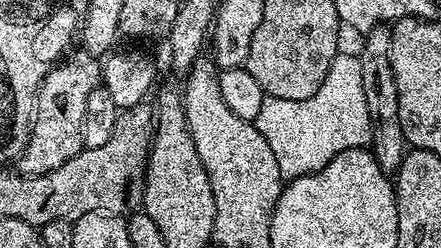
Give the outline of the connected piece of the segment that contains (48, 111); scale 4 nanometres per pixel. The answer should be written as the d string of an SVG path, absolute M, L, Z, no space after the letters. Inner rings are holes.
M96 59L88 60L92 61L65 60L57 64L40 84L32 119L32 134L18 158L19 172L25 175L49 173L62 167L62 163L74 159L74 155L85 148L83 131L87 99L91 92L102 85L101 62Z

